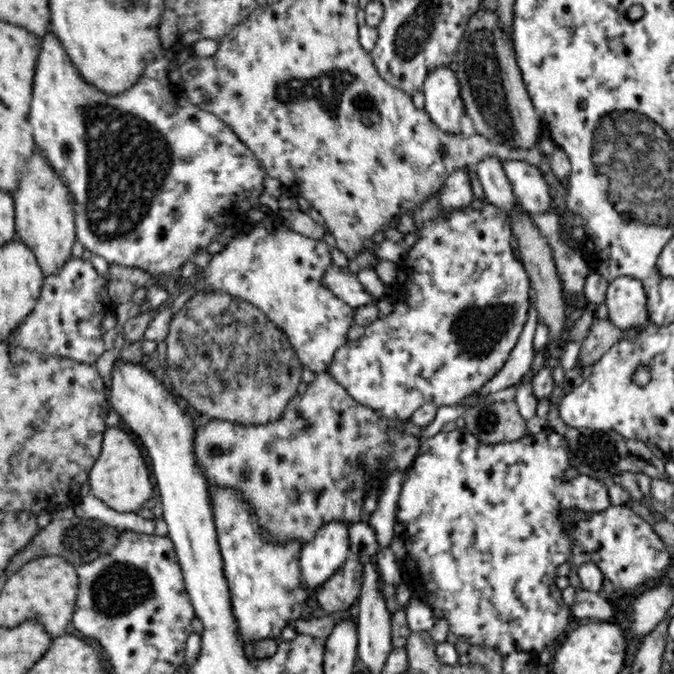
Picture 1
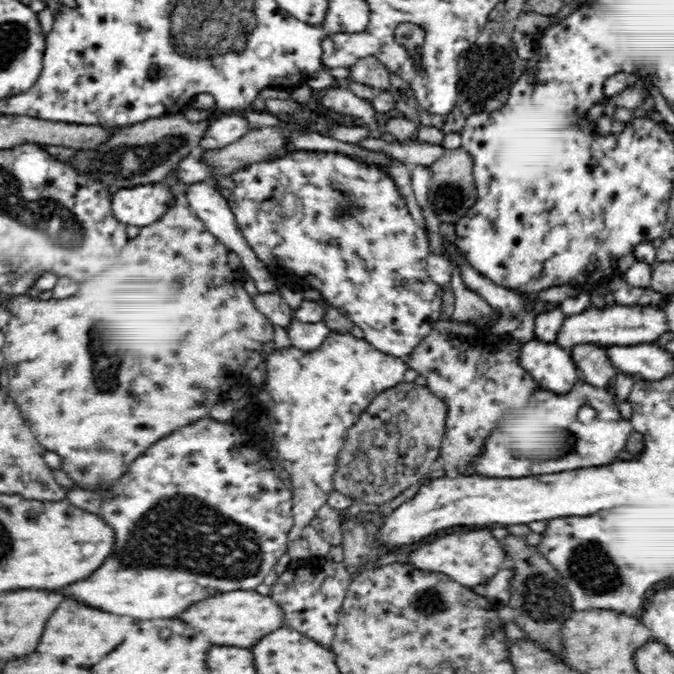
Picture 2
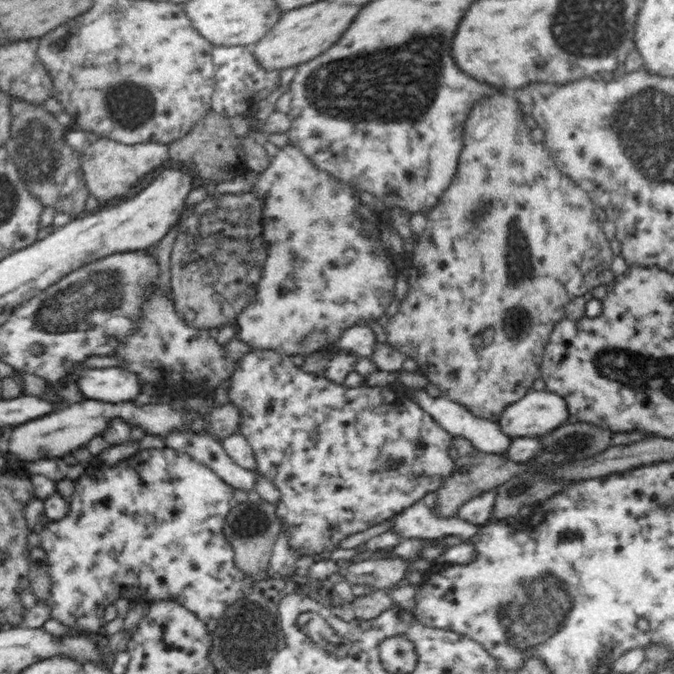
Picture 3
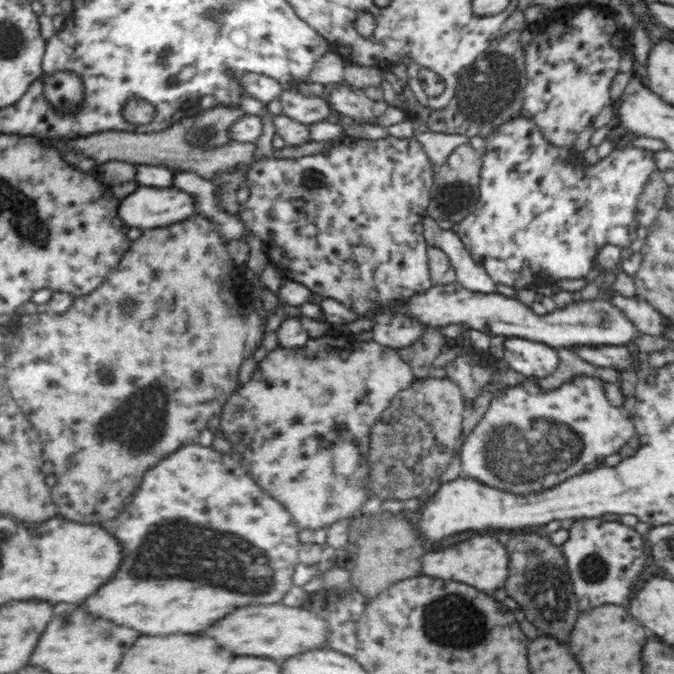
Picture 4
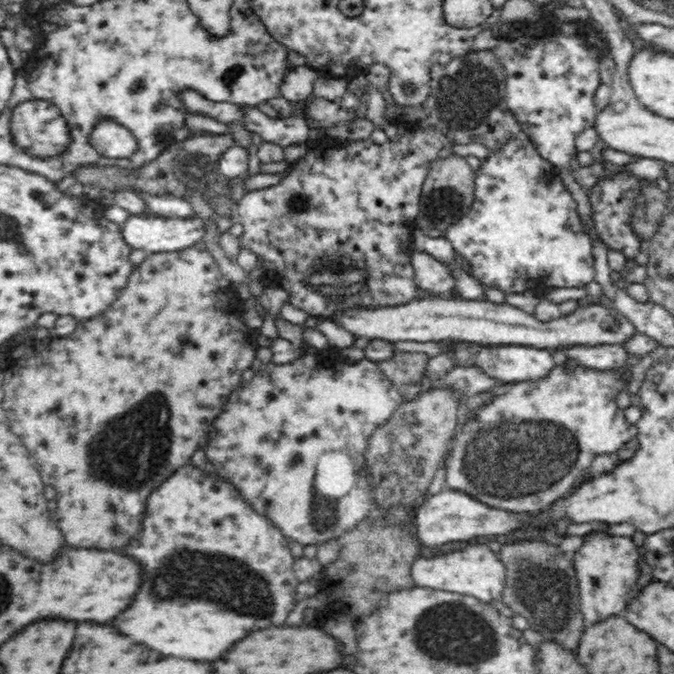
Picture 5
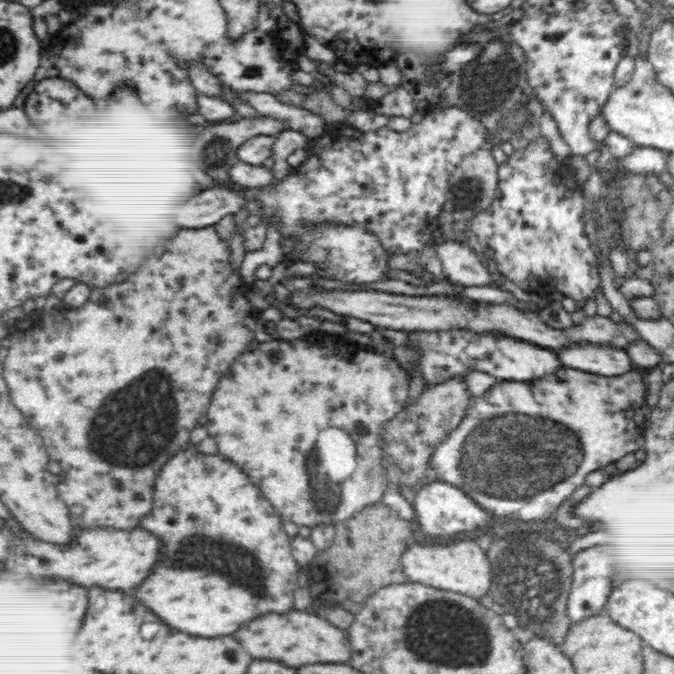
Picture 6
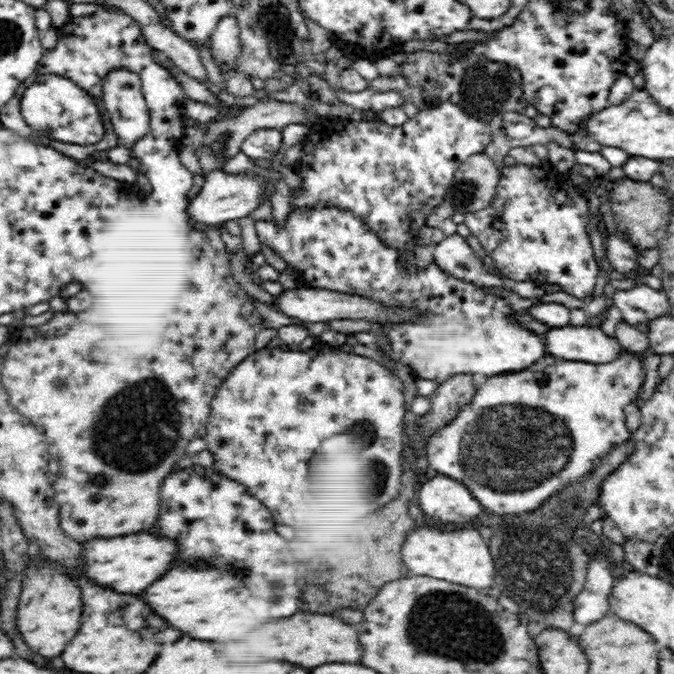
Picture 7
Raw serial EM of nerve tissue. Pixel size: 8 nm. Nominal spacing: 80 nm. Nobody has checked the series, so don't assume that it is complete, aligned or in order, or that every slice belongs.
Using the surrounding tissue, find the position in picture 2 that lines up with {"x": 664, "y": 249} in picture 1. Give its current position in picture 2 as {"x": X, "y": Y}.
{"x": 291, "y": 6}

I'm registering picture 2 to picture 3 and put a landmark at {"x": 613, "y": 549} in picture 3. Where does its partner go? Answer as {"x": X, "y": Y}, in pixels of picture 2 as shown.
{"x": 131, "y": 55}

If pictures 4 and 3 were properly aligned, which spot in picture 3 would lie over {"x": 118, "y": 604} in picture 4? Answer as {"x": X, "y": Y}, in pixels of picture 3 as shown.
{"x": 430, "y": 8}

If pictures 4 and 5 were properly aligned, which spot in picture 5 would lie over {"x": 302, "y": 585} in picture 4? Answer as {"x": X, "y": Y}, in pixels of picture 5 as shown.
{"x": 298, "y": 603}

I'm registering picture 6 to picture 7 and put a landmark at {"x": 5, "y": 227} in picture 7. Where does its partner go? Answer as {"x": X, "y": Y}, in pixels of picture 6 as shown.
{"x": 7, "y": 223}

